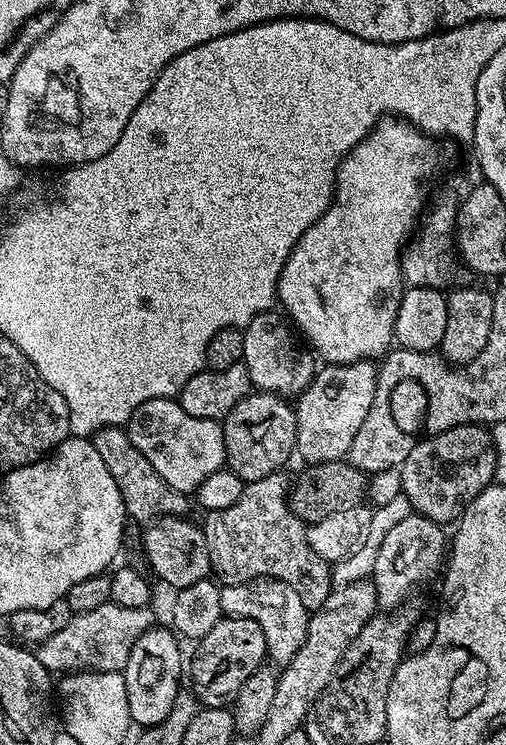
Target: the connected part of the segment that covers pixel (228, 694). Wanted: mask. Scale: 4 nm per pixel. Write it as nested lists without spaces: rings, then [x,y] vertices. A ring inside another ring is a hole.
[[[224,616],[198,641],[195,648],[190,690],[206,708],[231,705],[246,678],[259,671],[266,660],[264,635],[258,622],[241,616]]]

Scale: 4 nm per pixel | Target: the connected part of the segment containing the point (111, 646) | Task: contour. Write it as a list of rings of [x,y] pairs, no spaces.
[[[111,602],[98,606],[98,610],[75,613],[50,638],[35,649],[36,661],[50,674],[74,672],[120,672],[126,666],[126,658],[134,642],[148,631],[148,608],[131,608],[122,612],[122,606]]]

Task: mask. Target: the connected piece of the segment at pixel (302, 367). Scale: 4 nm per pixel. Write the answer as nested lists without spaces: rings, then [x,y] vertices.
[[[274,312],[260,313],[255,316],[248,325],[245,325],[241,340],[243,342],[242,363],[253,387],[259,391],[270,392],[282,398],[294,398],[304,391],[306,385],[315,376],[315,359],[309,353],[300,354],[289,330],[274,315]]]

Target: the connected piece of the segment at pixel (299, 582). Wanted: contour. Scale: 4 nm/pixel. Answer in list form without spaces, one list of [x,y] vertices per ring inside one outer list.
[[[272,472],[266,478],[262,478],[261,480],[254,480],[248,483],[245,483],[244,489],[242,490],[242,494],[238,498],[238,502],[234,502],[234,506],[230,506],[226,510],[218,510],[217,512],[207,513],[203,518],[204,520],[204,528],[202,524],[202,536],[204,532],[204,544],[202,540],[202,548],[208,551],[208,560],[212,563],[212,568],[216,571],[215,579],[219,581],[221,585],[227,586],[230,584],[244,584],[248,580],[263,580],[265,578],[275,578],[277,580],[281,580],[284,584],[290,585],[293,591],[297,592],[300,597],[306,602],[320,602],[324,599],[325,596],[330,591],[330,584],[328,584],[328,570],[330,570],[329,565],[325,563],[323,560],[320,560],[319,557],[315,555],[308,548],[307,543],[305,542],[305,525],[302,521],[291,511],[289,508],[289,501],[285,499],[289,495],[289,485],[284,485],[283,475],[280,472]]]

